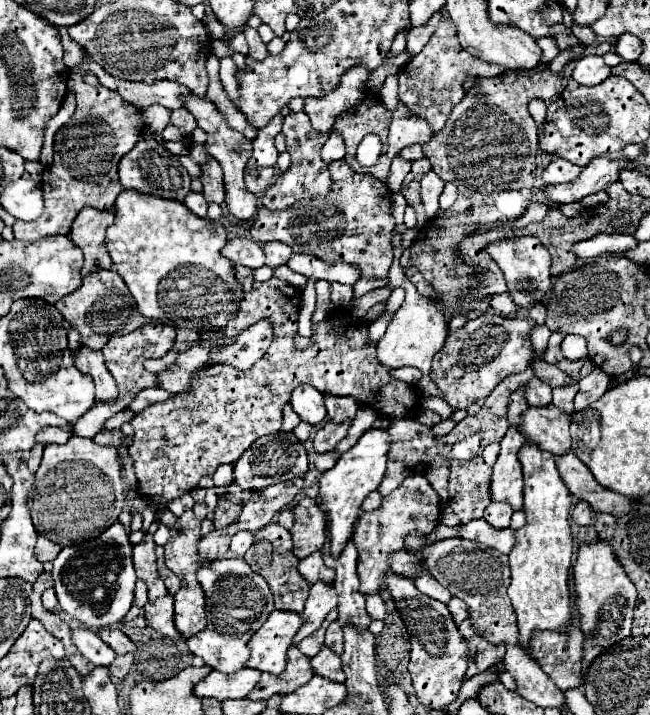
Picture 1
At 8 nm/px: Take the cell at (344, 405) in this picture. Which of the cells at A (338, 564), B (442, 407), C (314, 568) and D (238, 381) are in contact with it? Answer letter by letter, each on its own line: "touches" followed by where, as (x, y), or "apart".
A: apart
B: apart
C: apart
D: touches (343, 395)

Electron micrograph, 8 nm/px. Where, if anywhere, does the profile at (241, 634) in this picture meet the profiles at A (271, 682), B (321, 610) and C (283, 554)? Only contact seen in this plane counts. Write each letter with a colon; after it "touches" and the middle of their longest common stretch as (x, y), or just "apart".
A: apart
B: apart
C: touches (264, 578)

